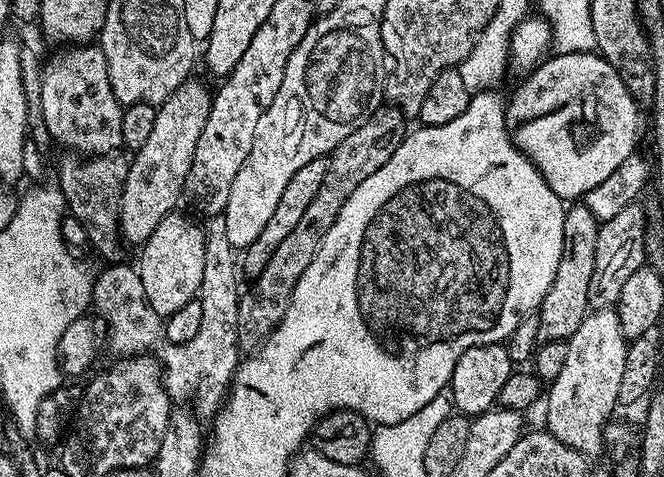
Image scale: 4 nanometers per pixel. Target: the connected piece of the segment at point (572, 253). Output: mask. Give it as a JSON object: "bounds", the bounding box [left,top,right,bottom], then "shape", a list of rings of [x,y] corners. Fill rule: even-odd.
{"bounds":[538,202,601,341],"shape":[[[576,202],[564,213],[564,241],[562,242],[562,258],[558,258],[558,270],[554,274],[554,282],[550,282],[550,290],[546,290],[546,298],[542,298],[538,309],[540,336],[545,341],[568,341],[582,326],[585,316],[590,311],[588,295],[593,295],[592,279],[594,278],[594,258],[598,254],[598,232],[601,221],[596,219],[584,202]]]}

